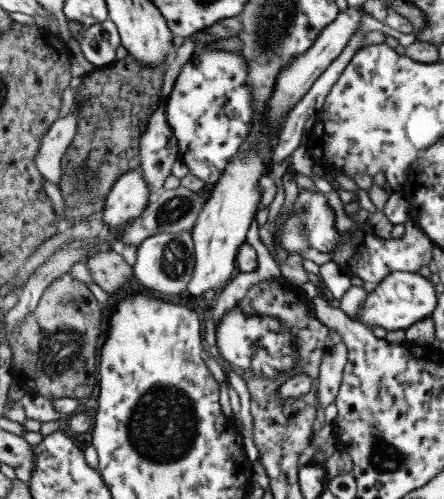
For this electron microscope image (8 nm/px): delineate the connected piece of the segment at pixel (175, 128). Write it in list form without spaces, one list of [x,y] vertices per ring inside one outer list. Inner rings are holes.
[[[203,51],[183,64],[166,103],[166,118],[189,173],[211,187],[246,138],[253,115],[247,62],[241,52]]]

